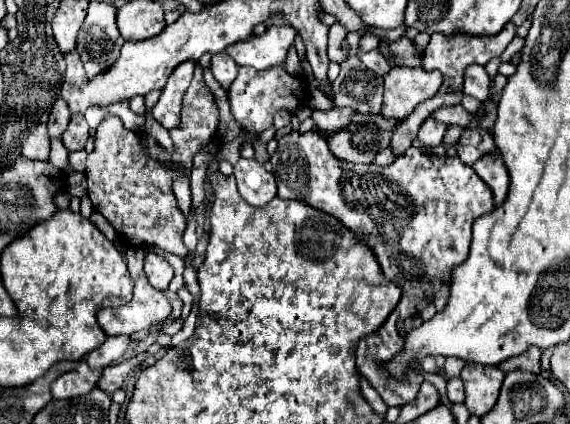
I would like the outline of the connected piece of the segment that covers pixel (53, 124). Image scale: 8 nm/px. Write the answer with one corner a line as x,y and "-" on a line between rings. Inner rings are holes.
56,99
56,103
52,105
52,111
50,111
50,117
48,117
48,133
50,133
50,139
60,137
66,131
68,123
70,123
70,115
66,111
66,101

